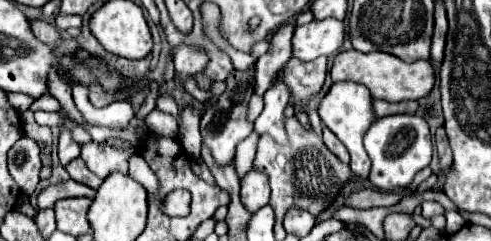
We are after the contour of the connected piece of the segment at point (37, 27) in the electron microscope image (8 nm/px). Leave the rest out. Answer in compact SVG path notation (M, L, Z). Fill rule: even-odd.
M31 19L29 23L31 23L33 35L35 35L37 39L41 39L41 41L51 43L51 41L59 41L59 39L61 39L59 33L57 33L57 29L55 29L53 25L49 25L49 23L45 23L45 21L39 21L39 19Z

